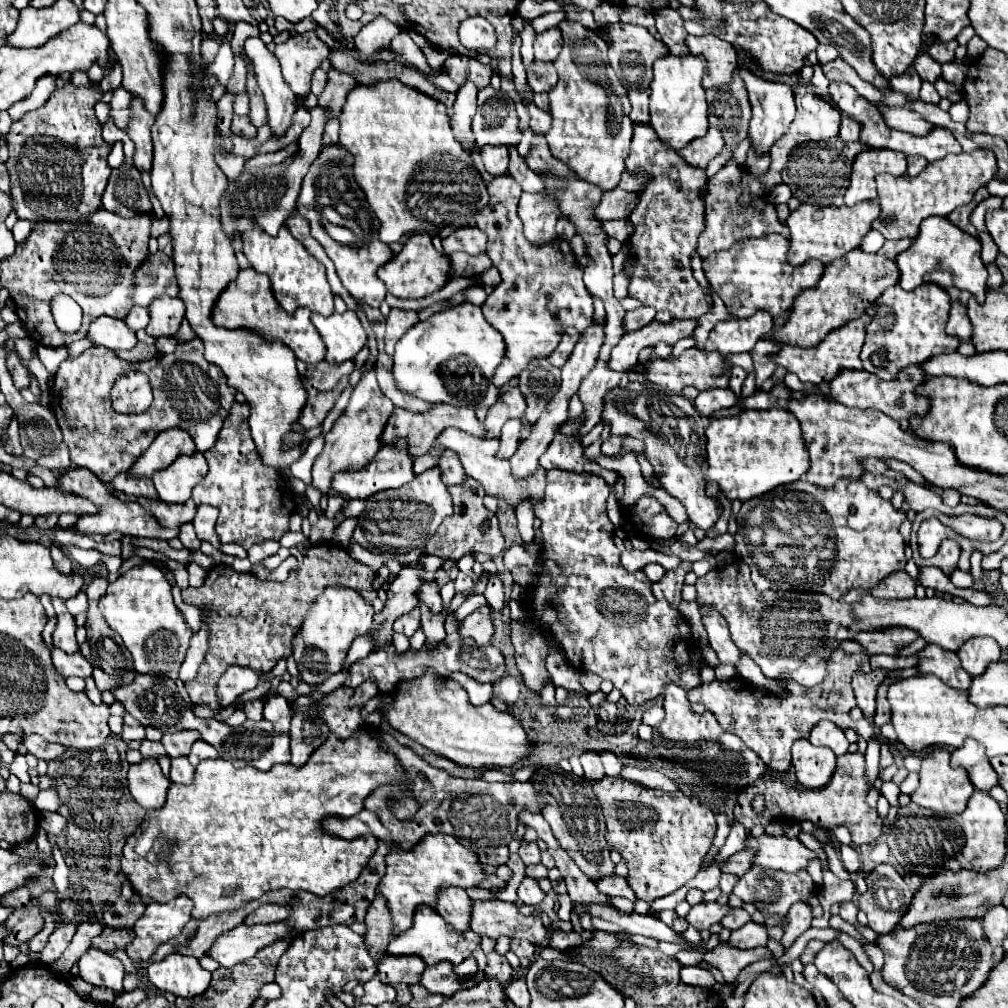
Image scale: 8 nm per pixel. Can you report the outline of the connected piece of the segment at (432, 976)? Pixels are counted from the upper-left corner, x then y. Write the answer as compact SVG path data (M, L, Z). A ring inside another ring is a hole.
M438 963L434 967L426 967L424 975L422 975L422 981L420 981L428 991L432 993L440 993L444 997L450 997L454 993L458 993L460 989L470 989L470 987L476 987L478 983L474 979L468 979L468 981L462 981L462 977L458 977L454 973L454 967L452 963Z

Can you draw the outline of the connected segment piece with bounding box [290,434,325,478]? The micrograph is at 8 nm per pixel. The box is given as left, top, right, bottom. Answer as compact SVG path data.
M320 434L310 440L303 455L294 462L291 467L291 474L294 478L311 478L312 464L316 457L321 453L324 446L325 434Z

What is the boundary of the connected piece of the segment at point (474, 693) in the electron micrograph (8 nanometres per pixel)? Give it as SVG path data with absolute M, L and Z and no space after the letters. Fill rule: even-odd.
M452 673L450 679L454 679L458 685L462 685L468 691L472 705L484 705L492 697L492 685L490 683L476 683L474 679L470 679L468 675L462 675L462 673Z

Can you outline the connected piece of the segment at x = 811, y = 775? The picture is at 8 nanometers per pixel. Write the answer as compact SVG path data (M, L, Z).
M806 739L792 745L792 767L804 789L822 789L836 771L836 755L828 747L816 747Z

